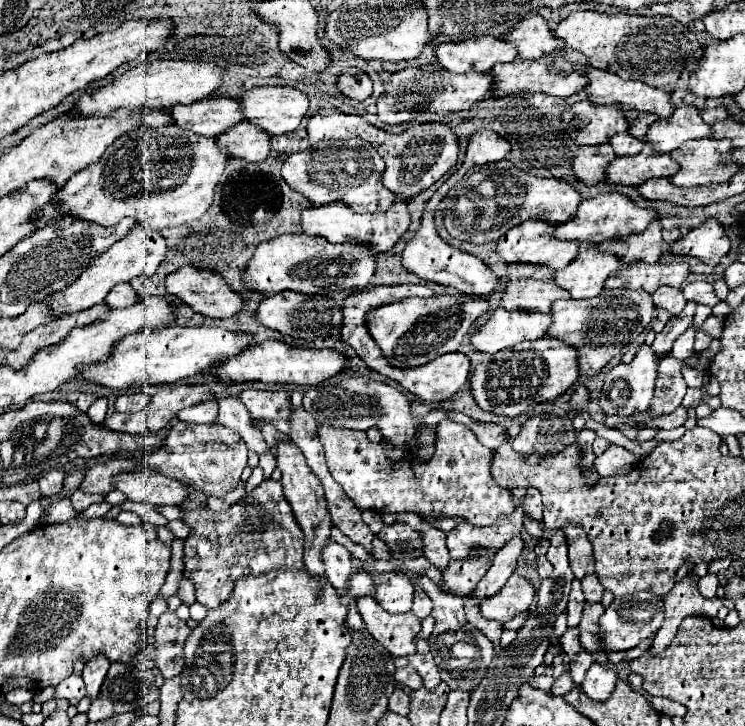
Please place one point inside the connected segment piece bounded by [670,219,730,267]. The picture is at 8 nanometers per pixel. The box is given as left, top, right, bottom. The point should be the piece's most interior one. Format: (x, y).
(709, 243)

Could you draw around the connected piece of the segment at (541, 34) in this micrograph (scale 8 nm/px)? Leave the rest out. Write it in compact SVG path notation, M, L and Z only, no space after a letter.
M530 15L522 19L512 31L508 31L504 39L518 47L518 57L522 59L540 59L542 55L564 47L562 39L554 35L542 15Z

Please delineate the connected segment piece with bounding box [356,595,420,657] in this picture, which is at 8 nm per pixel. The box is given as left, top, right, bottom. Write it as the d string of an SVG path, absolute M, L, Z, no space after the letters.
M372 595L356 601L358 613L364 619L368 633L390 651L392 657L408 657L416 651L416 635L420 631L420 619L414 613L392 615L378 607Z

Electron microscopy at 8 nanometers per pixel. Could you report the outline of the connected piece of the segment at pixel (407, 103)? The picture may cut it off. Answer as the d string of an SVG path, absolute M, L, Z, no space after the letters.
M422 65L396 71L386 83L386 93L378 99L378 117L382 123L404 123L408 111L434 111L448 115L452 111L470 109L474 103L488 97L490 87L494 87L490 73L450 73L440 65Z

